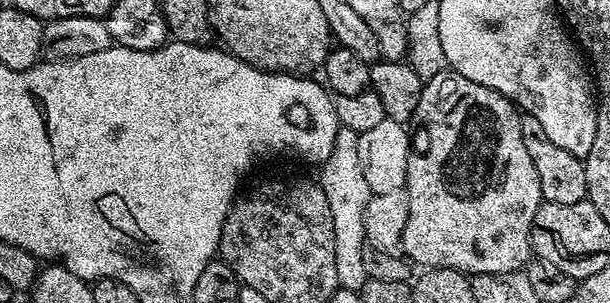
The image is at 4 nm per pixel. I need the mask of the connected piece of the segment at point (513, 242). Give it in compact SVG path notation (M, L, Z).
M446 69L424 80L420 119L425 126L425 152L410 154L403 188L409 194L409 220L401 234L404 258L422 263L425 269L450 267L470 277L504 277L522 270L531 258L529 234L543 200L539 172L527 154L527 145L523 145L518 108L495 89Z

